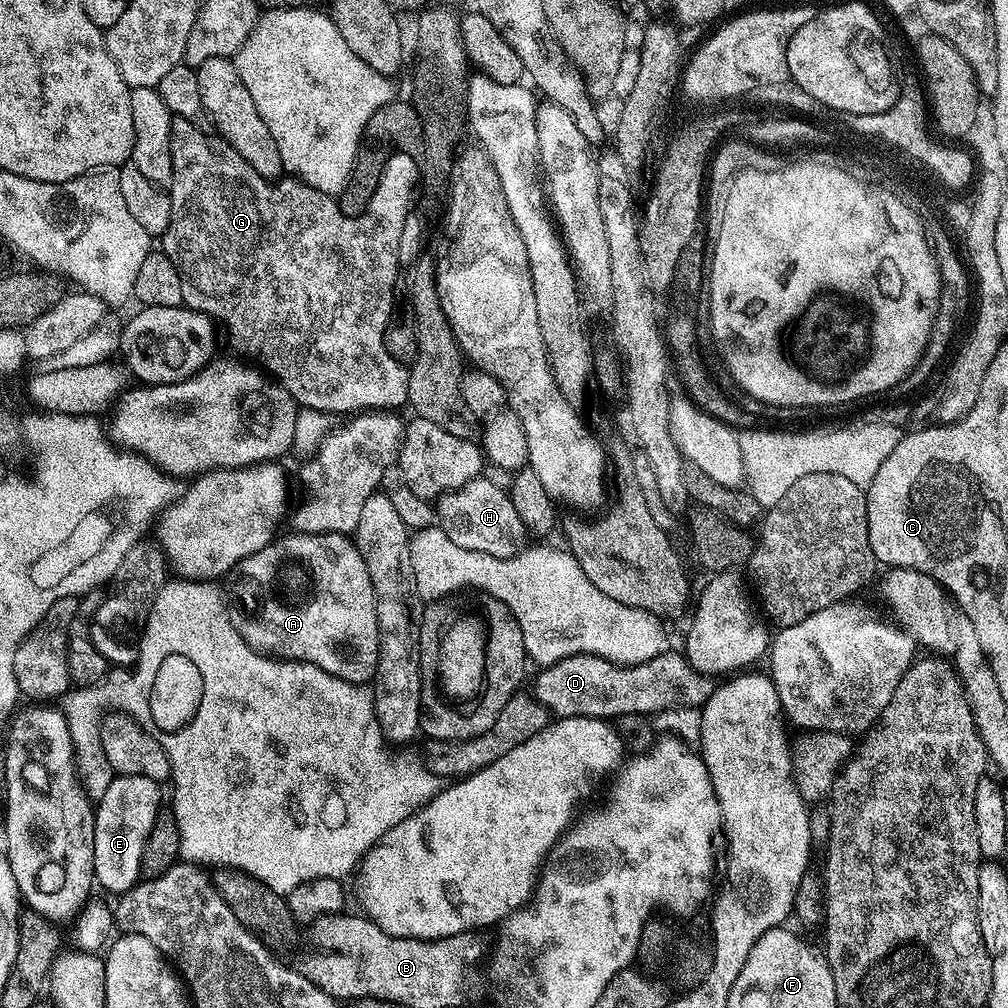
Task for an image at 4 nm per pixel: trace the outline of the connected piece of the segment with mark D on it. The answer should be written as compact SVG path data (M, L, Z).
M666 651L641 664L615 664L606 658L575 655L536 673L534 700L553 717L592 716L608 720L637 712L647 718L671 708L697 708L712 696L713 681L693 670L684 652Z

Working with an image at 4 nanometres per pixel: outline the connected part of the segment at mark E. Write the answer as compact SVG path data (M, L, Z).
M113 775L106 786L106 794L98 797L94 811L94 862L92 874L97 885L108 892L129 892L141 879L140 863L146 838L162 811L161 785L141 776Z

